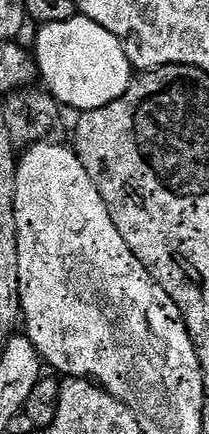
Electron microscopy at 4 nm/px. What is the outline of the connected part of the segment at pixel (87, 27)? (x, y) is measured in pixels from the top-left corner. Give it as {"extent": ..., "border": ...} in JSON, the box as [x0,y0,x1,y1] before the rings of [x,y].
{"extent":[35,17,135,113],"border":[[[78,17],[71,21],[59,21],[58,23],[46,23],[36,32],[35,62],[39,72],[39,79],[54,96],[59,104],[66,108],[74,107],[77,113],[99,109],[127,93],[129,83],[135,77],[135,69],[129,64],[127,53],[123,53],[123,45],[115,33],[107,33],[103,25],[95,21]]]}

